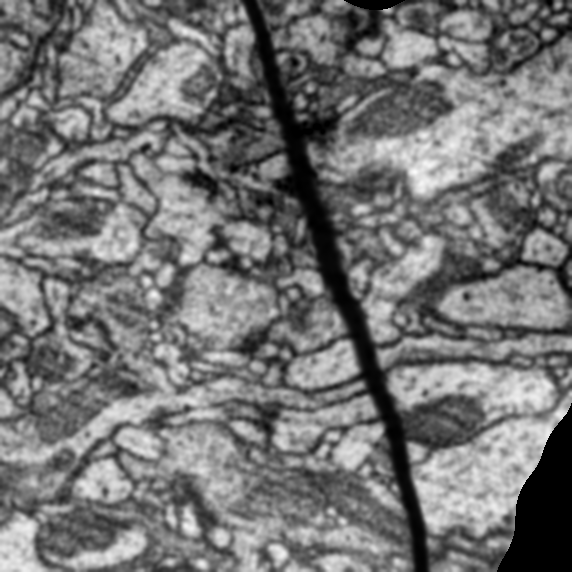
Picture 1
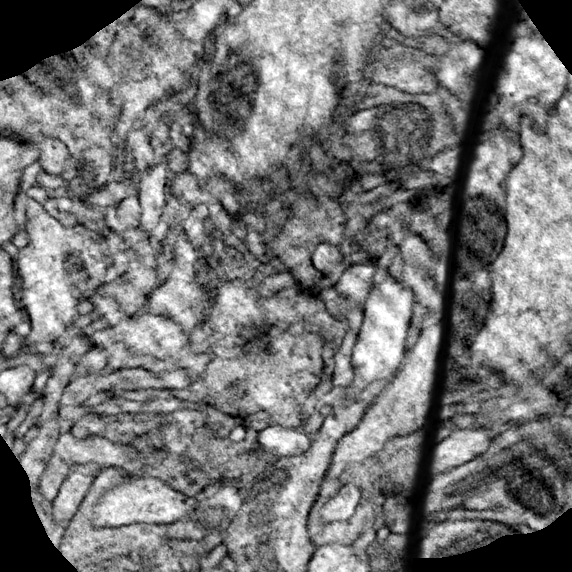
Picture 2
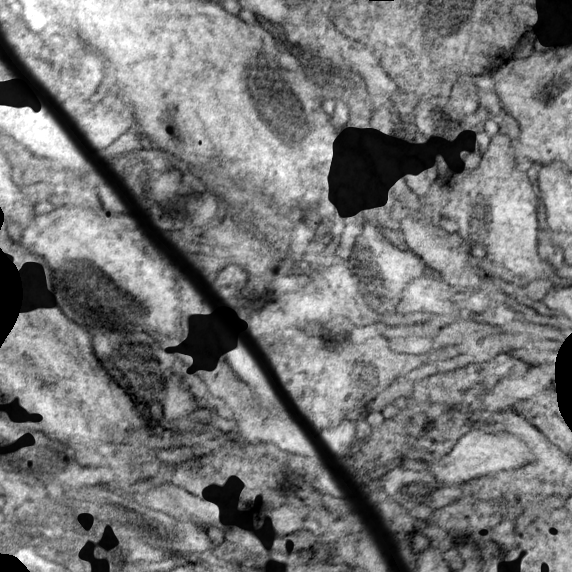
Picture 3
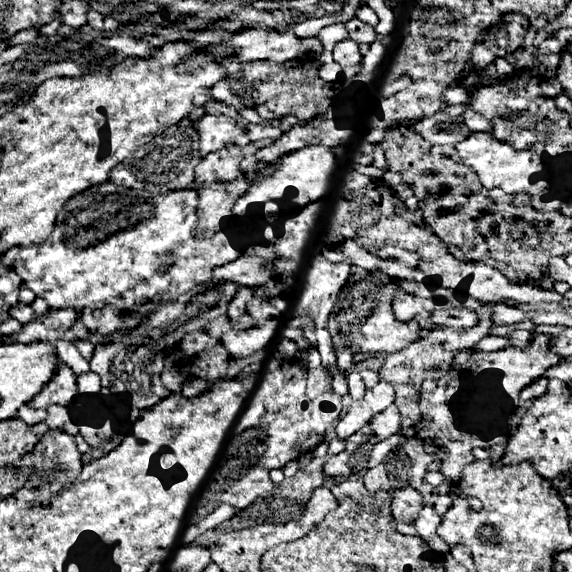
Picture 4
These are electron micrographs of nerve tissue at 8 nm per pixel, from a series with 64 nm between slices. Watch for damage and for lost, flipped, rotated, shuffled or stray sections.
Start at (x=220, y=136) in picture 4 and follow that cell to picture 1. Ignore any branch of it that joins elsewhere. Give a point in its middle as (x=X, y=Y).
(x=359, y=442)

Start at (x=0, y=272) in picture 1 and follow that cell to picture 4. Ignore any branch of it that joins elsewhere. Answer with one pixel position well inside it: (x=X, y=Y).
(x=499, y=167)

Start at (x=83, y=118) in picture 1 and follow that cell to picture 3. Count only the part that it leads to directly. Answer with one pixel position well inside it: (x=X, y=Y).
(x=571, y=300)

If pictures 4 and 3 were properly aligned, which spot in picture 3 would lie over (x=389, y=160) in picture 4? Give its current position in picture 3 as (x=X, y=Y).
(x=367, y=441)

